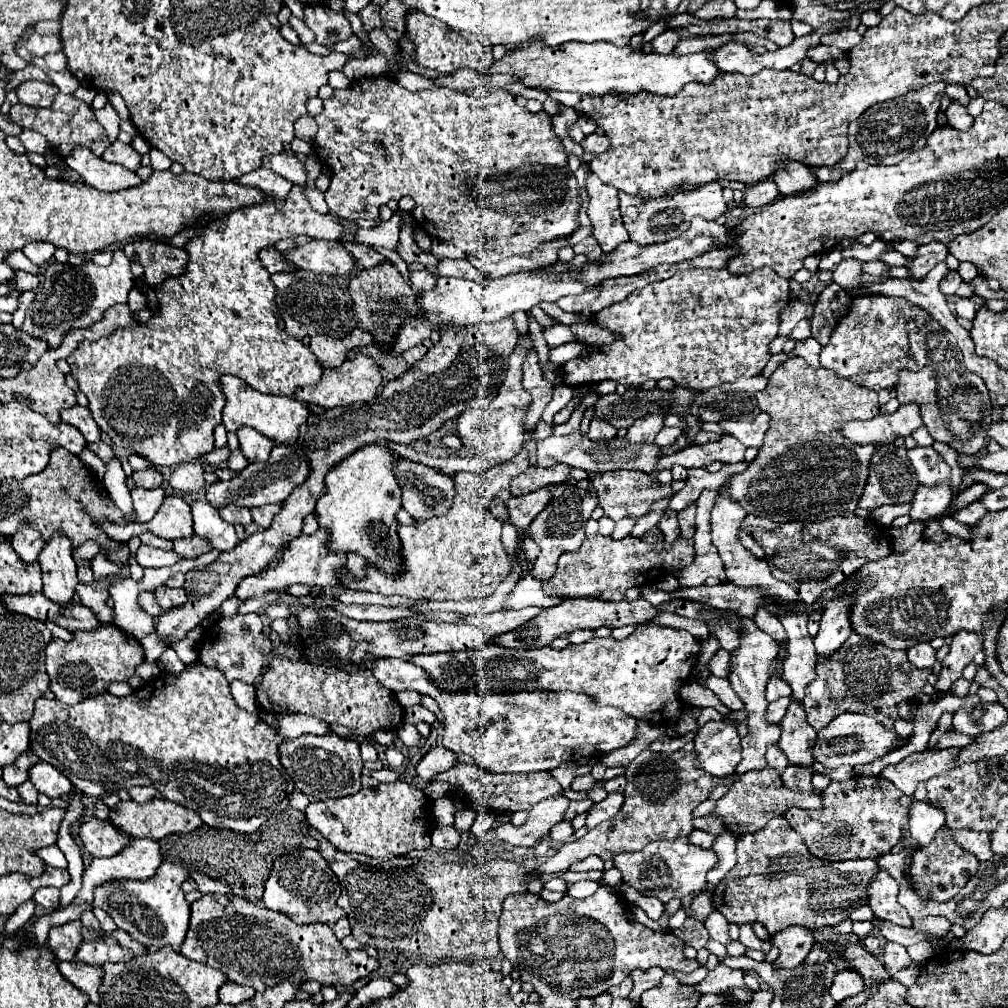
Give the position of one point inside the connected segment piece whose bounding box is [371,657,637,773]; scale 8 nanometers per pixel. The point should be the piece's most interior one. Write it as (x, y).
(523, 732)

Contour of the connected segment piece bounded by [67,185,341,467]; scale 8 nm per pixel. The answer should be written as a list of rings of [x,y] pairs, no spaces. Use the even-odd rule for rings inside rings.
[[[301,185],[301,205],[293,205],[293,203],[285,203],[285,211],[277,211],[273,203],[259,203],[259,205],[249,205],[249,207],[241,207],[237,211],[231,211],[229,215],[225,215],[223,219],[215,219],[211,223],[207,223],[203,227],[203,233],[189,239],[189,243],[185,243],[185,251],[189,255],[189,261],[185,265],[185,271],[177,277],[169,277],[165,279],[161,285],[157,285],[155,293],[157,293],[157,311],[151,315],[151,319],[147,323],[137,323],[135,327],[121,327],[115,329],[111,335],[105,335],[97,341],[81,341],[79,347],[67,357],[67,363],[71,367],[71,375],[75,377],[75,381],[79,383],[79,389],[87,395],[89,399],[89,409],[93,413],[95,423],[101,427],[101,431],[105,435],[109,435],[113,445],[119,445],[123,449],[129,449],[141,457],[147,457],[147,461],[151,465],[159,465],[159,467],[173,467],[179,463],[187,463],[193,459],[199,459],[199,455],[205,455],[209,451],[213,451],[213,429],[221,423],[221,411],[225,407],[225,393],[219,387],[219,381],[223,375],[237,375],[239,379],[247,381],[251,387],[263,391],[263,393],[273,393],[273,395],[293,395],[297,387],[303,385],[315,385],[321,375],[323,375],[323,367],[317,361],[317,357],[295,337],[285,335],[285,325],[281,321],[281,315],[277,311],[275,305],[275,297],[277,297],[277,287],[271,281],[271,275],[267,273],[267,269],[263,267],[261,259],[259,259],[259,251],[275,245],[281,239],[295,239],[299,235],[309,235],[313,239],[337,239],[341,235],[341,225],[337,223],[335,215],[319,215],[317,211],[311,209],[307,197],[305,197],[305,185]]]

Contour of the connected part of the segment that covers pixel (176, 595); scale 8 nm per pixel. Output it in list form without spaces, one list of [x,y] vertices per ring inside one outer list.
[[[161,585],[161,587],[153,589],[153,593],[155,593],[155,599],[157,599],[157,603],[159,603],[159,607],[161,607],[163,611],[185,603],[185,597],[187,597],[185,589],[171,589],[171,587],[167,587],[167,585]]]

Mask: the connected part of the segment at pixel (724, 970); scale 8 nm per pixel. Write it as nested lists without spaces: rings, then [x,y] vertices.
[[[723,964],[717,965],[713,971],[707,973],[707,977],[703,981],[699,981],[697,985],[693,985],[701,995],[705,993],[715,993],[715,995],[721,995],[725,997],[729,991],[735,991],[735,989],[745,989],[745,991],[751,991],[745,981],[743,981],[743,971],[739,969],[729,969]]]

